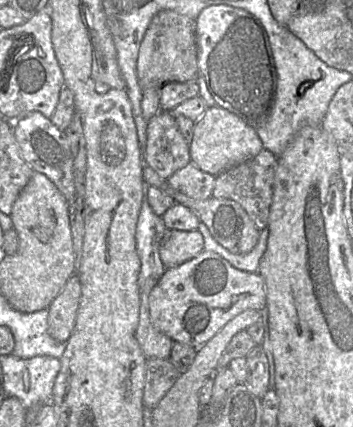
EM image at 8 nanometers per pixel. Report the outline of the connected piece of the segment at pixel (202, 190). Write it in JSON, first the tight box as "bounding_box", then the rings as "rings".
{"bounding_box":[167,161,215,200],"rings":[[[190,161],[167,178],[167,182],[173,189],[191,198],[205,200],[212,196],[215,176],[202,171]]]}

